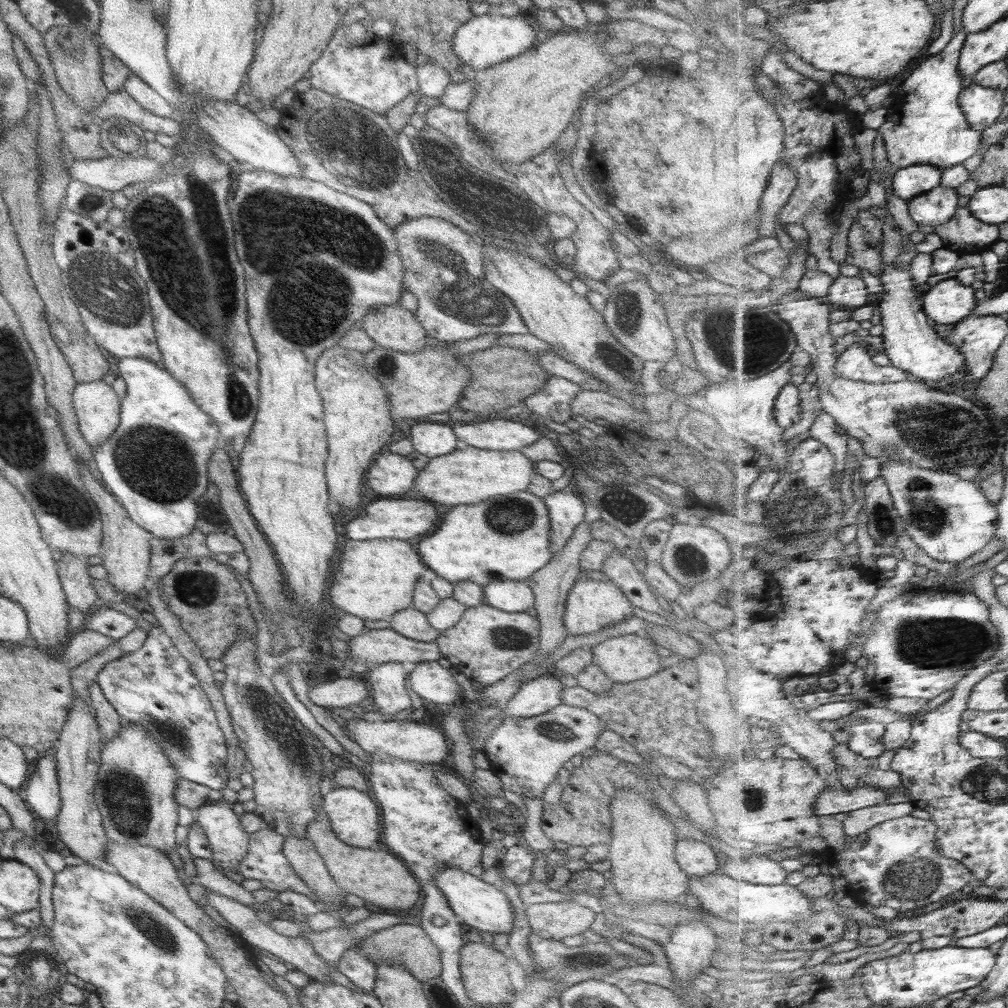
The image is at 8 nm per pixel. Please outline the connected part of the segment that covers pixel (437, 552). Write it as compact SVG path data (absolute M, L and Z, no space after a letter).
M522 491L495 496L471 506L451 508L443 516L441 526L436 525L435 532L419 541L416 551L421 564L431 570L437 578L443 578L453 584L467 580L484 587L495 581L525 582L533 572L552 559L548 540L550 540L550 526L544 502L541 498Z

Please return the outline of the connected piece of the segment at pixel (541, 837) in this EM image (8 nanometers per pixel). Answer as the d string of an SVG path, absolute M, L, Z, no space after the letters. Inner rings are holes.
M523 798L527 816L525 816L525 830L522 831L522 844L534 853L545 850L553 850L552 841L549 840L541 830L540 812L543 802L540 799Z

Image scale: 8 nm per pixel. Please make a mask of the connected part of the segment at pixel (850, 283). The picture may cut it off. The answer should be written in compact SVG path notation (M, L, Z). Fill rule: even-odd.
M859 274L853 277L841 275L835 279L827 298L834 308L852 310L869 302L869 290Z

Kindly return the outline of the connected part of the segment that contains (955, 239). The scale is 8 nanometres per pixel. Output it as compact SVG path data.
M968 206L959 207L947 224L934 227L943 246L957 254L975 254L989 249L1000 239L999 225L987 224L975 217Z

